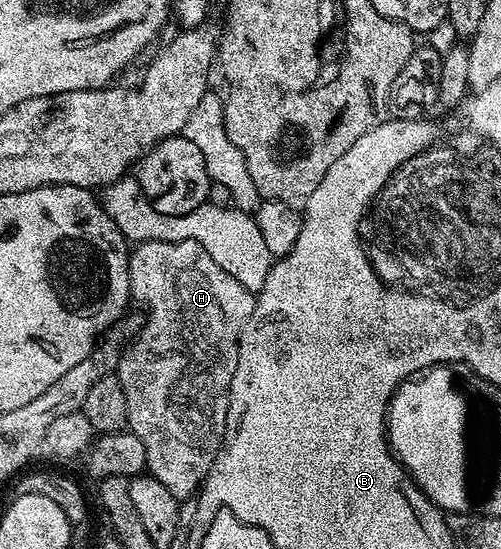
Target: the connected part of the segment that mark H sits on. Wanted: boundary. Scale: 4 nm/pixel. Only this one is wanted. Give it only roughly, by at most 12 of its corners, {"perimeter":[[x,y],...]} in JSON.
{"perimeter":[[140,241],[117,370],[146,472],[198,494],[255,297],[196,241]]}

